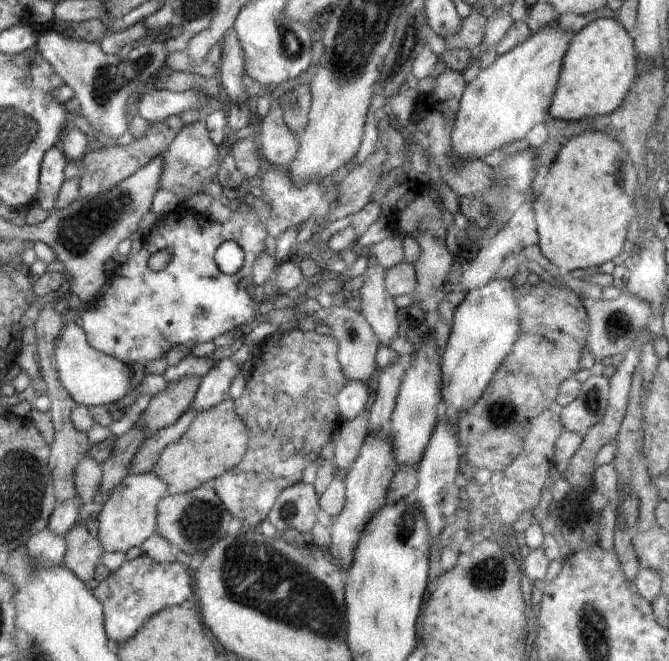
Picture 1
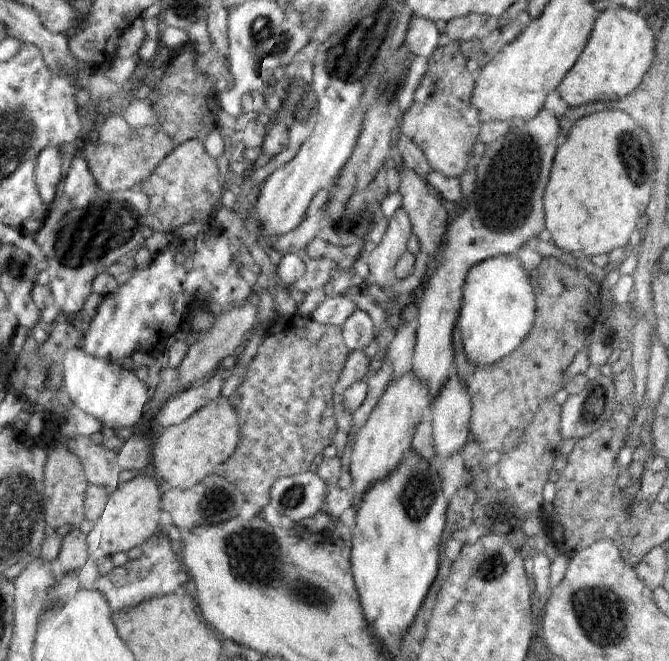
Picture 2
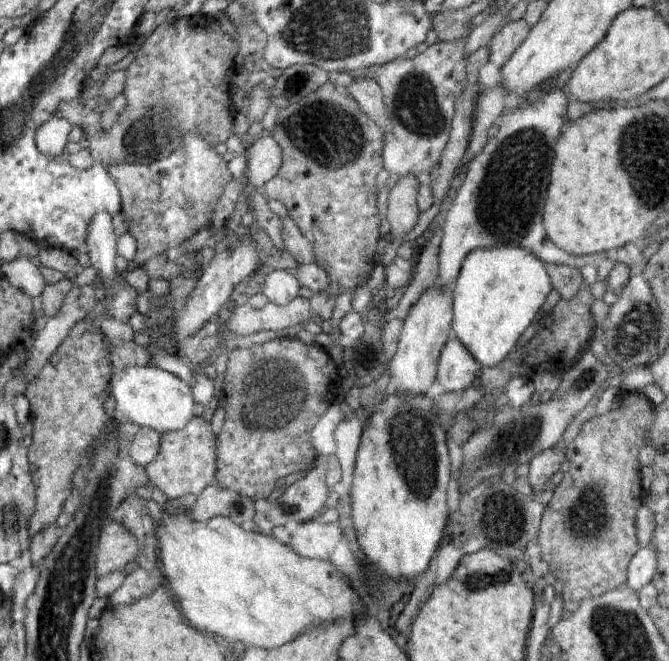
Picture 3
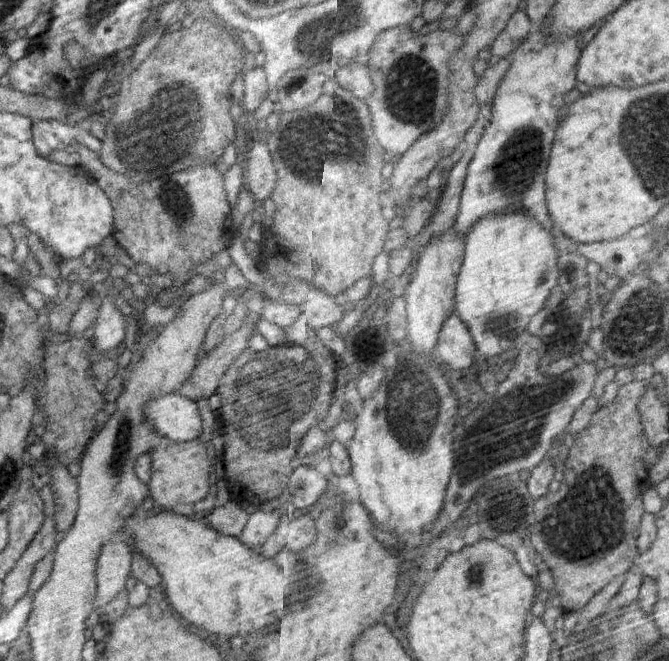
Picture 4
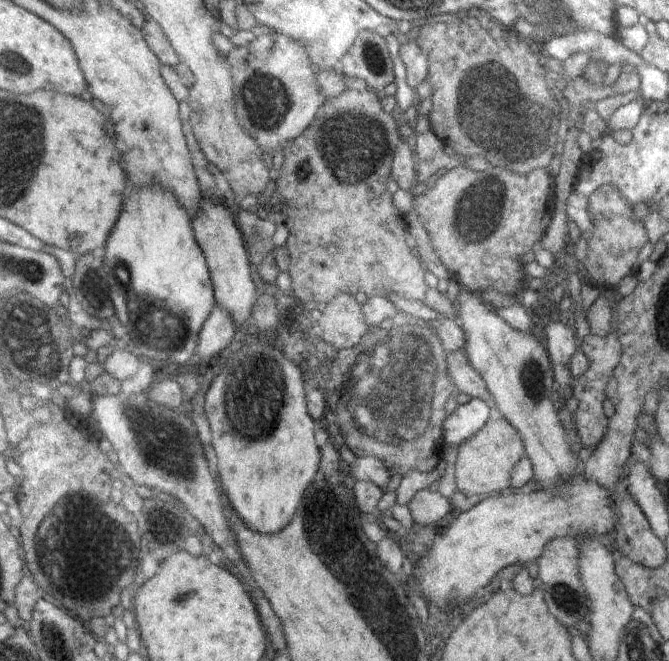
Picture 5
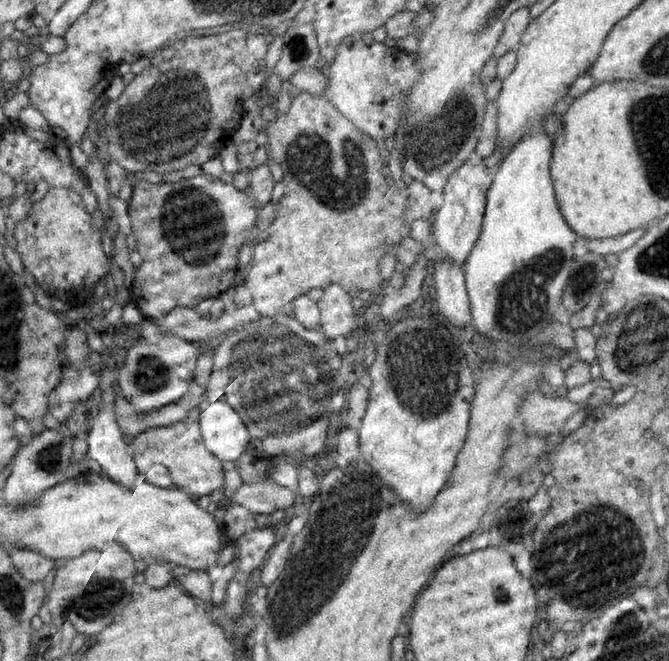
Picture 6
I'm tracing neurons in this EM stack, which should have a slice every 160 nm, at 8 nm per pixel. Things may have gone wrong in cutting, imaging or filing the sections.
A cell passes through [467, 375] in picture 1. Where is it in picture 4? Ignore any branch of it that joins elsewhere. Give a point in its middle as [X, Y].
[509, 267]

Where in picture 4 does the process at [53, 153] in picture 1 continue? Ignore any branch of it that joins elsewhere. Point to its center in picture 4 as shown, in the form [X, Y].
[49, 136]

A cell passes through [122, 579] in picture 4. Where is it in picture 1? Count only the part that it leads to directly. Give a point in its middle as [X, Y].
[129, 519]

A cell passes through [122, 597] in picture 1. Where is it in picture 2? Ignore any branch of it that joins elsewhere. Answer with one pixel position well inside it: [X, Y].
[157, 574]

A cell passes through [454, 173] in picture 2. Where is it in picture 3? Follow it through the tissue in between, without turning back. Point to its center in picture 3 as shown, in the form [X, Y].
[420, 93]

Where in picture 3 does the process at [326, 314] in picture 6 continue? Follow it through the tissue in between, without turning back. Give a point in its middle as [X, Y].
[242, 320]

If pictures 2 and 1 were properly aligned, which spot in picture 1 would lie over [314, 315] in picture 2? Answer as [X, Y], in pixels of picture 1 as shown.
[310, 325]

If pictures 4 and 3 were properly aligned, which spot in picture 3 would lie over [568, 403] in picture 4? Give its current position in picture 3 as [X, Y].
[567, 414]

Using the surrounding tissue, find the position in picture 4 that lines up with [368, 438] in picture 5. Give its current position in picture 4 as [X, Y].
[301, 427]

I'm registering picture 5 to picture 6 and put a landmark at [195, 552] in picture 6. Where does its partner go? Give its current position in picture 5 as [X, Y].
[477, 559]

